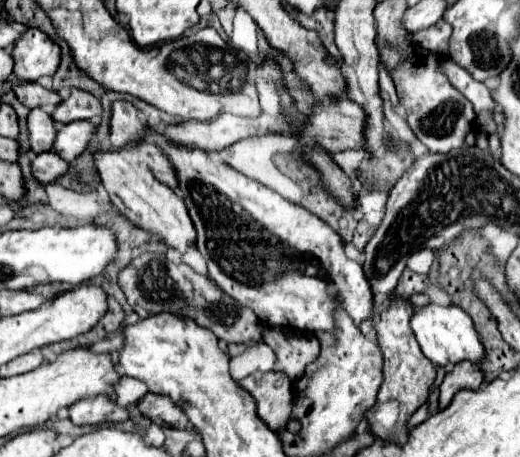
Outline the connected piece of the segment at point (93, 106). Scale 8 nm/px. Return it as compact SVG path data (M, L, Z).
M72 89L70 97L60 101L52 111L52 119L58 123L72 123L72 121L96 121L102 115L100 101L82 89Z

